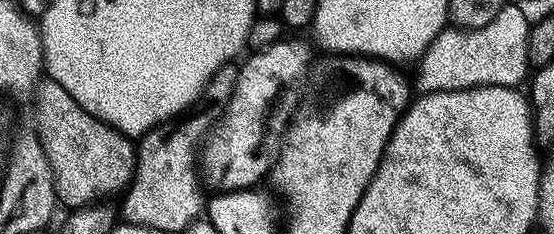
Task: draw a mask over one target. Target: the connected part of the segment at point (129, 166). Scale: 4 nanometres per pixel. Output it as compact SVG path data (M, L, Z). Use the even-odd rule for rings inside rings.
M49 79L39 80L34 91L34 124L38 127L38 138L44 147L44 155L50 164L54 176L54 196L59 202L67 206L67 210L82 209L86 205L96 205L105 202L105 197L113 193L121 194L131 184L136 172L136 145L131 138L119 129L113 129L108 123L96 119L60 83Z

